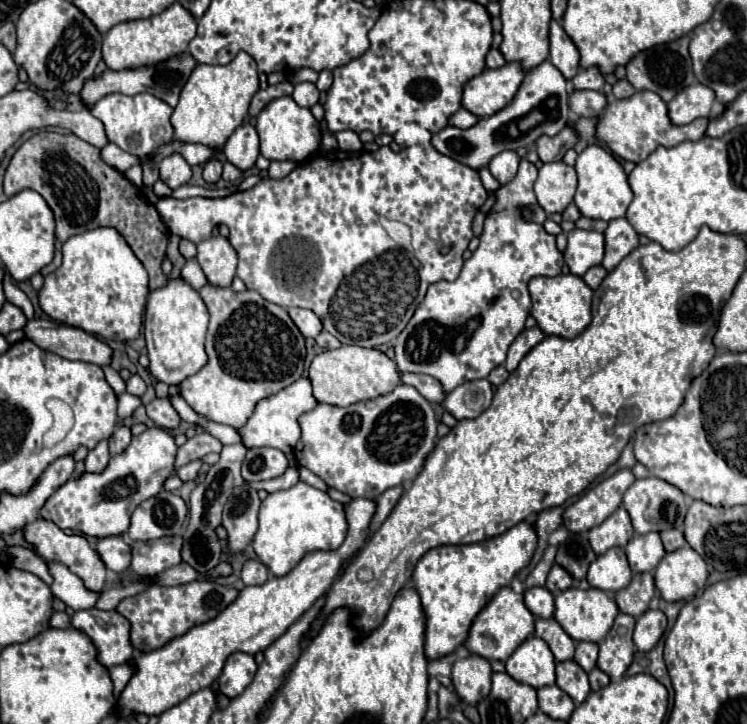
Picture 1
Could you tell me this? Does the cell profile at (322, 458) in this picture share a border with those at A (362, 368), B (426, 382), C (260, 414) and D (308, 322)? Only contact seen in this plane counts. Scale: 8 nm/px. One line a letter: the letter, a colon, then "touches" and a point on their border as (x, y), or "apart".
A: touches (359, 400)
B: touches (423, 396)
C: touches (300, 425)
D: apart

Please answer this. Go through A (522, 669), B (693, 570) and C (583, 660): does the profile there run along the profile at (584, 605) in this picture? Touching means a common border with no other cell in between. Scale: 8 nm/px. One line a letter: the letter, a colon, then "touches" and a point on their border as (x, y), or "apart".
A: apart
B: apart
C: touches (587, 640)

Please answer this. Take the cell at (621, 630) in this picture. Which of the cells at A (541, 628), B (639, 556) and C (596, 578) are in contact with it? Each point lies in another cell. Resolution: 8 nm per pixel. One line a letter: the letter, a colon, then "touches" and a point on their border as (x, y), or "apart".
A: apart
B: apart
C: apart

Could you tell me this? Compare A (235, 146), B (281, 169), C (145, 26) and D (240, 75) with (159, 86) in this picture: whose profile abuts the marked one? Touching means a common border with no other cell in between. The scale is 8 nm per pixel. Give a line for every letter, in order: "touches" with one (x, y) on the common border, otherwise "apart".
A: apart
B: apart
C: touches (146, 65)
D: touches (184, 85)

